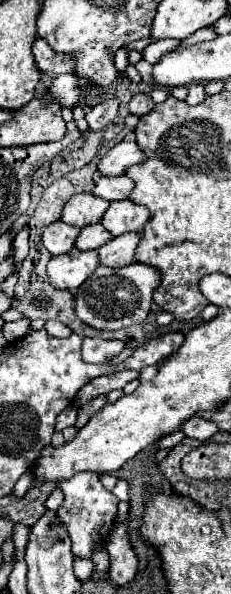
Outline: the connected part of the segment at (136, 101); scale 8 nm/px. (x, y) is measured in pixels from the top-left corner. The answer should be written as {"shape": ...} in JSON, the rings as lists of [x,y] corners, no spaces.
{"shape":[[[137,93],[137,95],[131,99],[131,103],[129,103],[129,113],[141,117],[141,115],[149,113],[149,111],[153,109],[153,105],[155,105],[155,103],[153,103],[151,95],[147,95],[147,93]]]}

